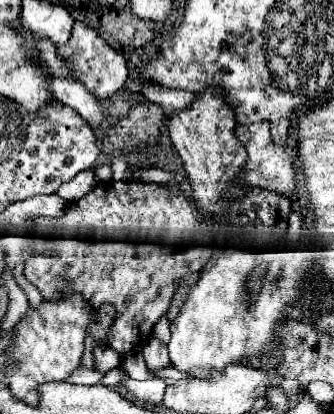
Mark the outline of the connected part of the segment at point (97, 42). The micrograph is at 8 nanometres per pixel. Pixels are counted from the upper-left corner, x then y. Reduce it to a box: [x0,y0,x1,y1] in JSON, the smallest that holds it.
[59,21,127,99]

